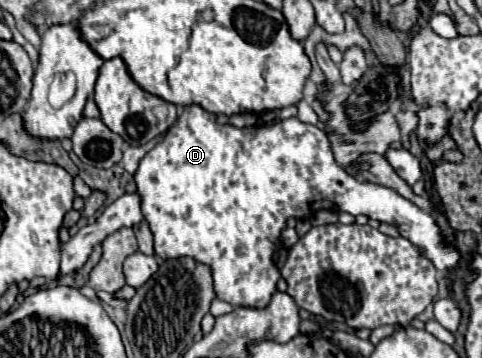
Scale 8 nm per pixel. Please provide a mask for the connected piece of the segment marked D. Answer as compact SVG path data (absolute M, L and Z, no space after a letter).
M199 104L185 106L163 140L141 160L135 172L135 184L141 198L141 212L155 238L155 256L161 260L189 256L195 262L209 266L217 298L231 306L265 308L269 304L271 296L277 292L277 280L281 278L281 272L273 262L273 254L281 248L281 232L287 226L287 220L309 220L315 212L325 208L349 212L353 216L365 214L367 218L397 226L399 234L411 240L441 272L455 268L459 260L459 252L443 244L439 226L429 212L421 210L393 188L357 180L335 162L327 132L297 118L235 128L231 124L219 124L217 116Z

